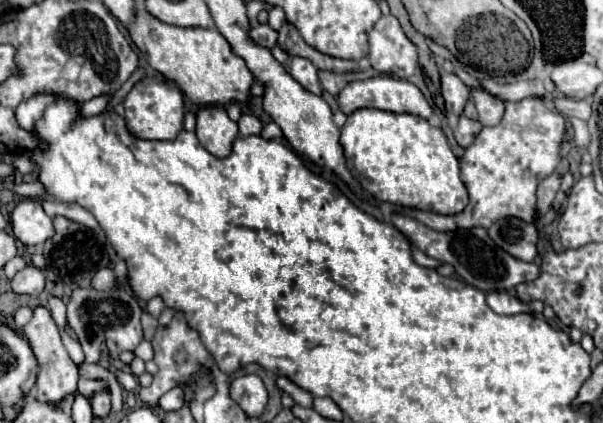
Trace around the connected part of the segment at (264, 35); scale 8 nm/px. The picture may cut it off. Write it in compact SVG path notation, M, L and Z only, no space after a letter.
M255 25L253 29L251 29L251 39L257 43L257 45L263 45L263 47L267 47L267 49L271 49L271 47L275 47L275 43L277 43L277 31L271 27L271 25Z

